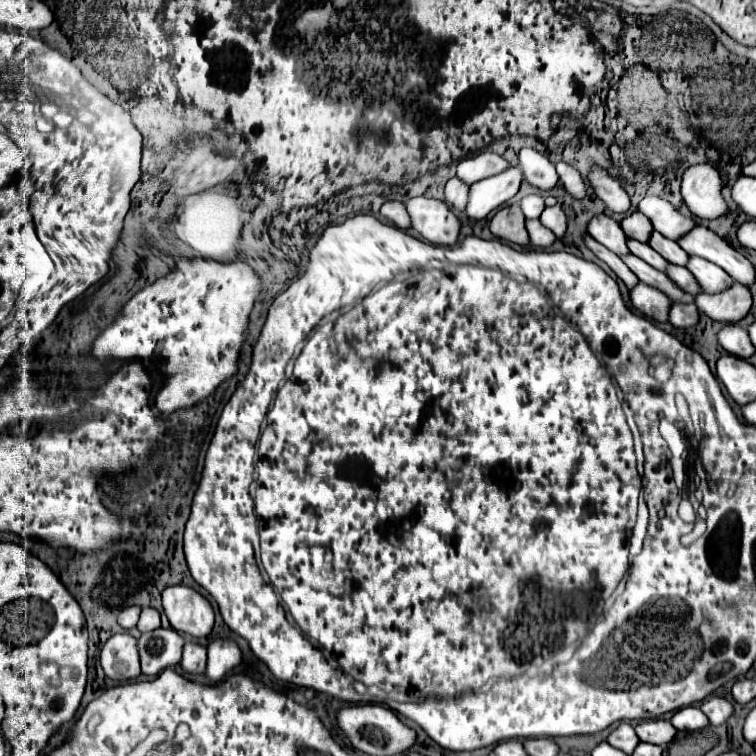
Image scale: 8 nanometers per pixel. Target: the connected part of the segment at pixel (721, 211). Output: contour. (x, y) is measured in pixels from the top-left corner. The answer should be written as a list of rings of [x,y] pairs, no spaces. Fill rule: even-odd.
[[[712,164],[690,166],[682,176],[682,198],[696,218],[728,216],[730,208],[722,196],[722,186],[724,182]]]

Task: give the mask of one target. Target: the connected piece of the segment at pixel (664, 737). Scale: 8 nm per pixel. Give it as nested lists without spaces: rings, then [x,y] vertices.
[[[644,720],[636,724],[636,732],[642,742],[666,746],[668,742],[672,742],[678,730],[668,720]]]

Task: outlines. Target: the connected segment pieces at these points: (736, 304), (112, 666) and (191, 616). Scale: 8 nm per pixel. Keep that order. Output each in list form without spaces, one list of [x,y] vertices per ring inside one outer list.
[[[734,284],[732,288],[718,294],[702,292],[694,296],[694,302],[698,310],[708,314],[712,320],[722,324],[736,324],[750,312],[752,296],[746,286]]]
[[[128,632],[114,634],[106,640],[100,652],[104,674],[112,680],[132,680],[140,676],[140,658],[136,638]]]
[[[170,586],[162,592],[164,612],[172,628],[192,638],[204,638],[214,628],[212,604],[190,586]]]

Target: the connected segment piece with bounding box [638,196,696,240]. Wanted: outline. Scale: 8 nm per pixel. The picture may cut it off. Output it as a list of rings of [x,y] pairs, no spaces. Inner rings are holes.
[[[646,196],[644,200],[640,200],[638,210],[652,220],[654,230],[670,240],[680,240],[690,232],[690,228],[696,226],[694,218],[682,216],[668,200],[658,196]]]

